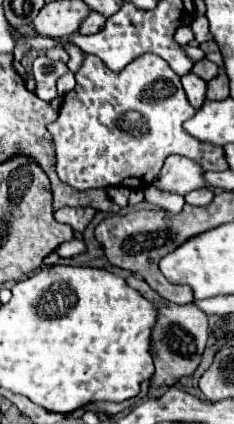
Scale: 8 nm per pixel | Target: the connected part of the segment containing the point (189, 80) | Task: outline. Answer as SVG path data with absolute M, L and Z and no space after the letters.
M188 72L182 76L182 86L188 96L188 102L198 110L206 100L206 82L202 78L198 78L196 74Z

